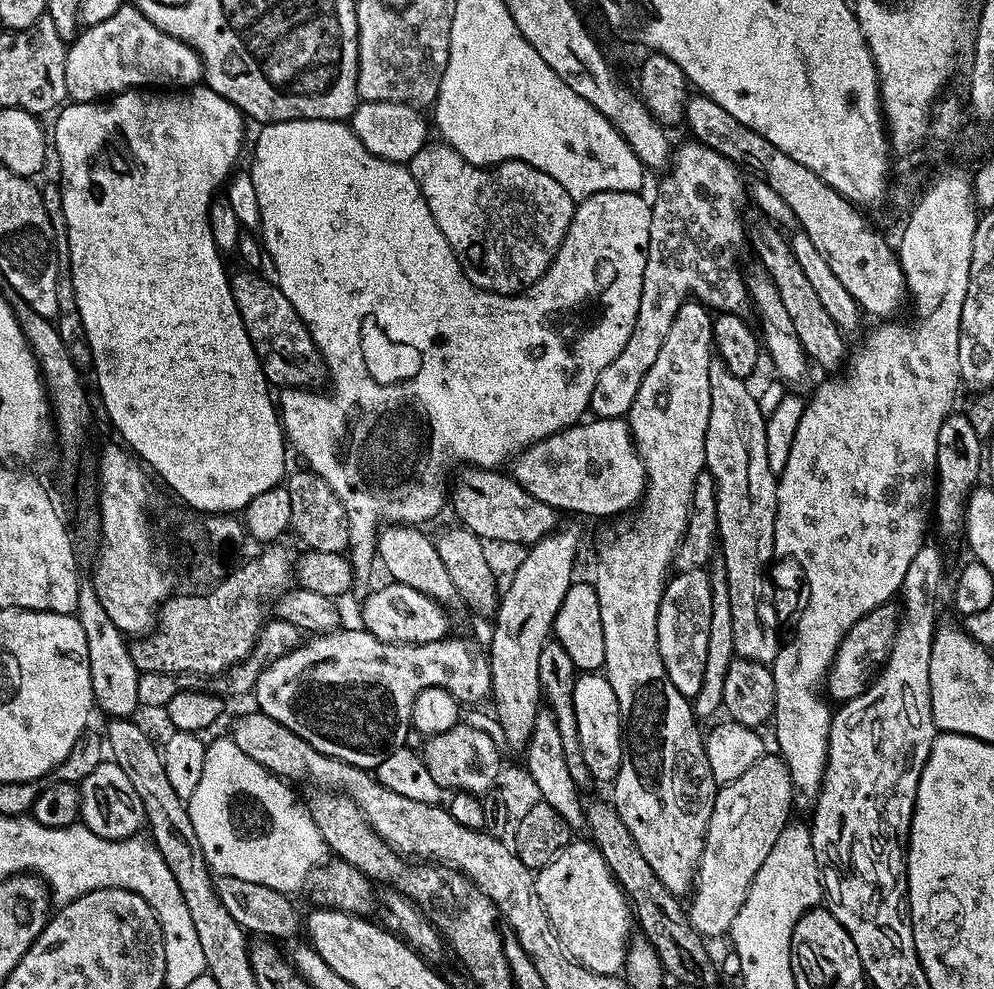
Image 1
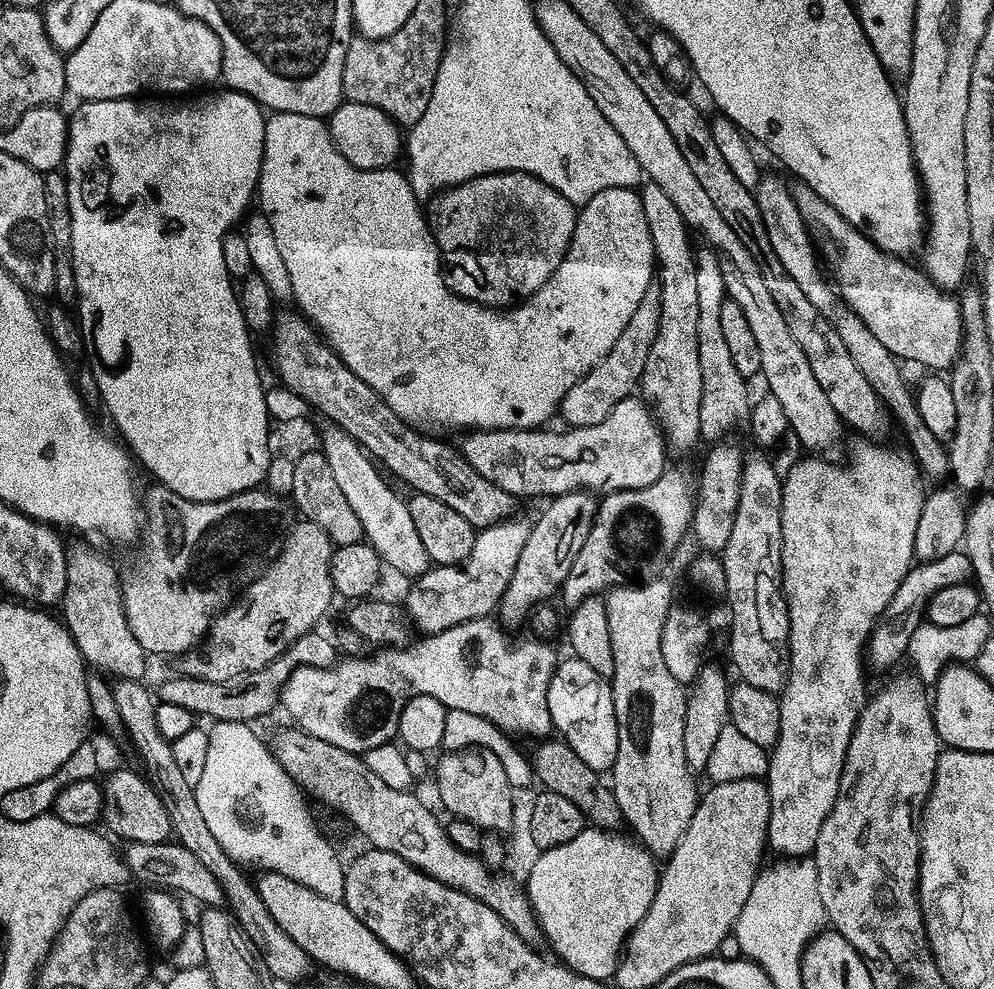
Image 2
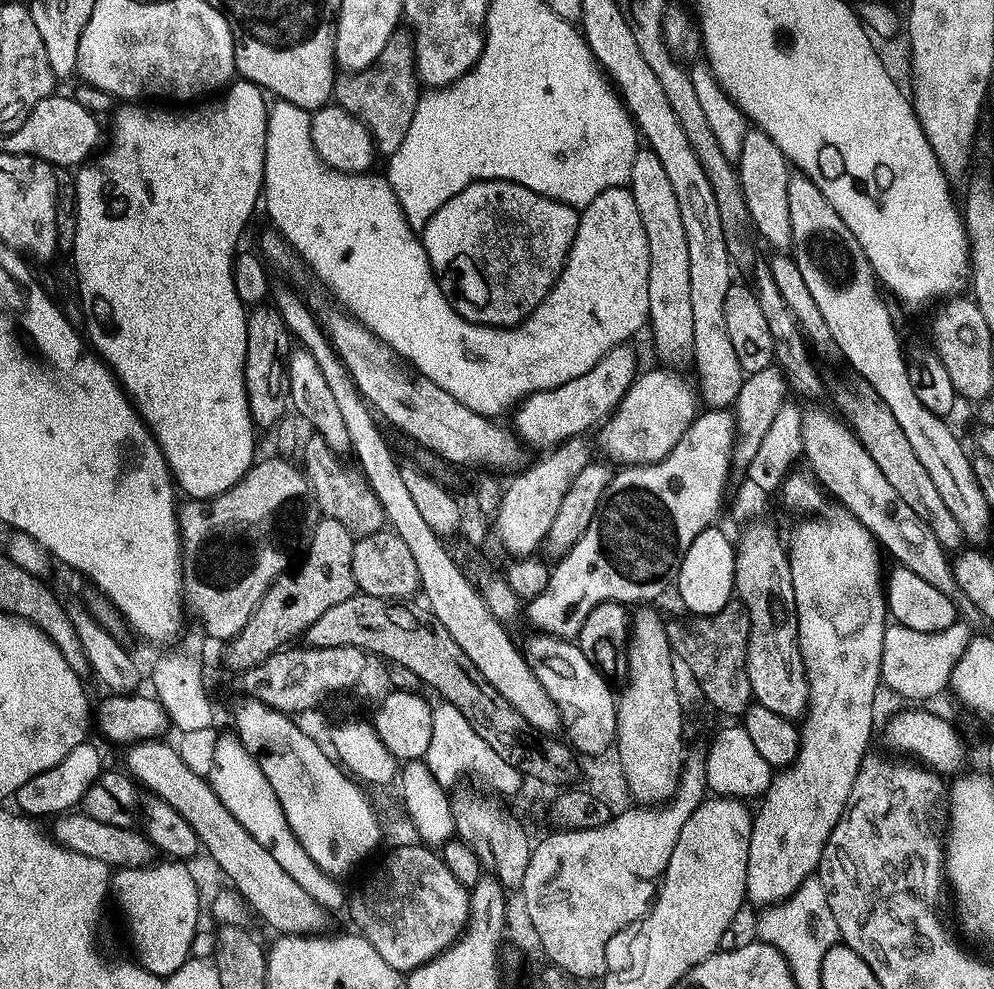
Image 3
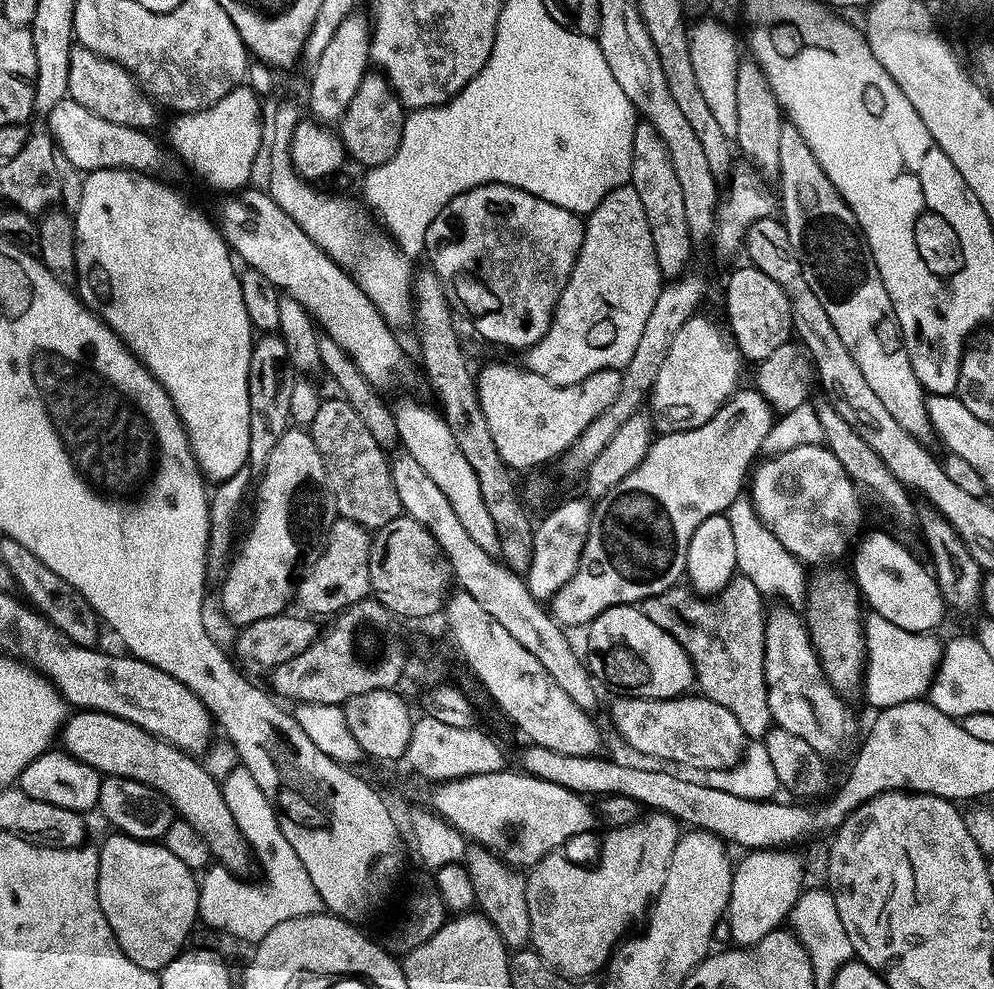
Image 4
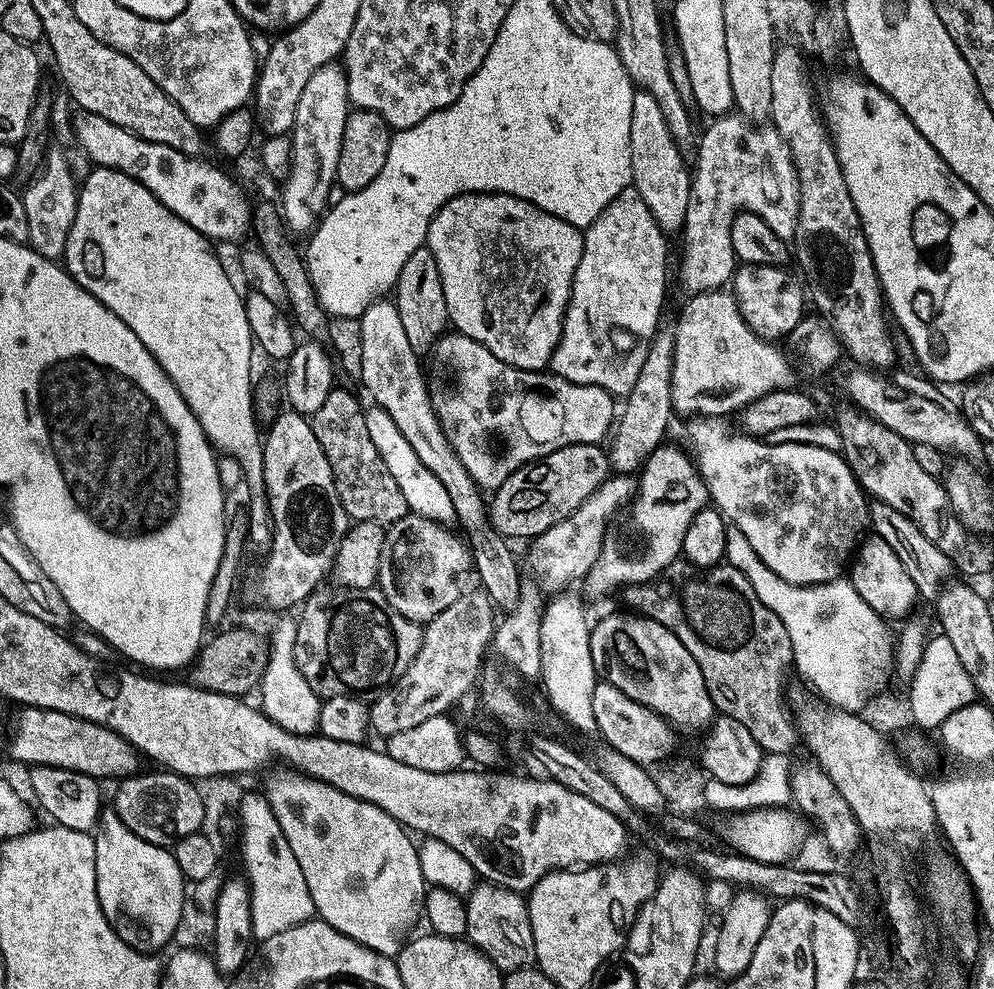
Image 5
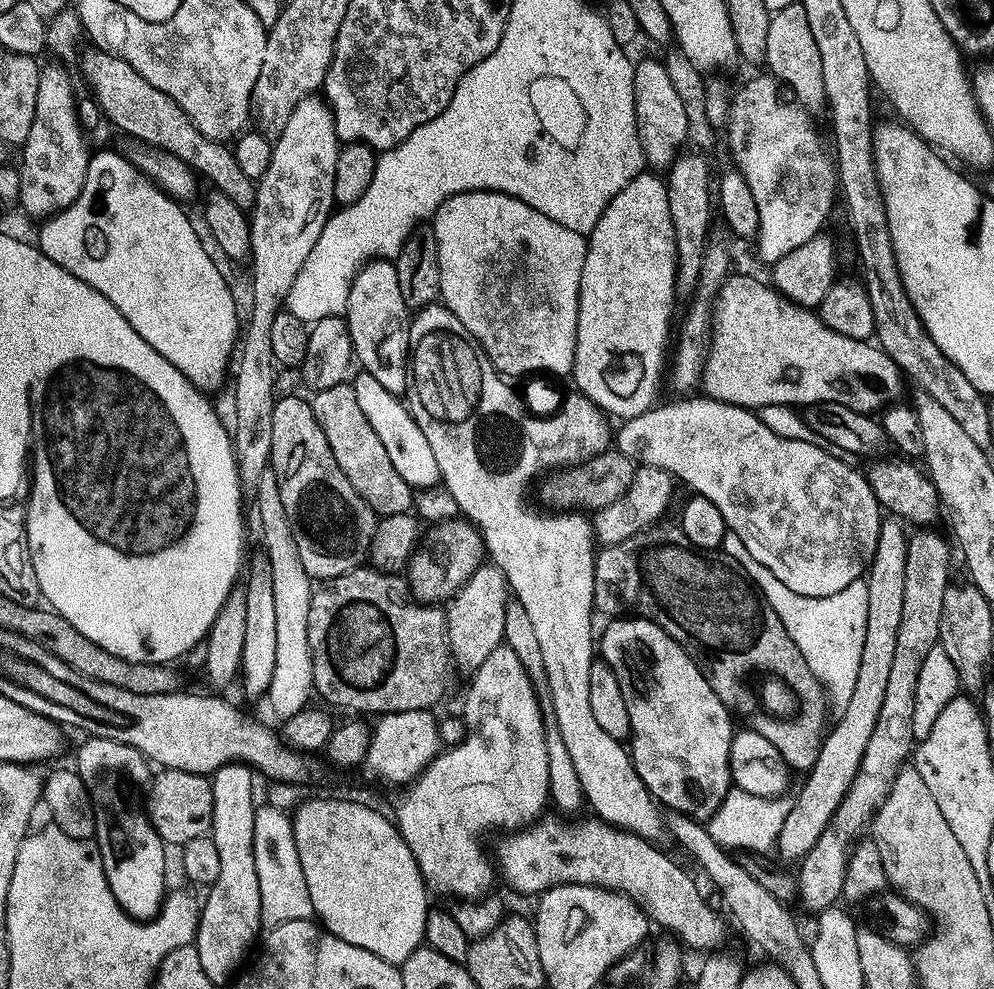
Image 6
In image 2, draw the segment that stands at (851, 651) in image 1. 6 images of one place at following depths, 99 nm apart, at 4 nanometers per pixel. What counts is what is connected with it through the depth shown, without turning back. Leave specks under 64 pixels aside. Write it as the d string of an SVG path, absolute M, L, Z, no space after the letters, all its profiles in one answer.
M957 550L940 556L936 560L928 560L917 563L908 569L904 575L904 581L894 590L894 598L886 606L884 615L876 622L876 627L872 629L872 635L868 637L866 645L866 664L869 669L876 672L884 672L887 668L892 668L901 659L905 659L910 638L914 634L916 627L925 619L926 609L929 607L934 594L946 586L958 586L967 584L973 579L972 563L967 554L962 550Z

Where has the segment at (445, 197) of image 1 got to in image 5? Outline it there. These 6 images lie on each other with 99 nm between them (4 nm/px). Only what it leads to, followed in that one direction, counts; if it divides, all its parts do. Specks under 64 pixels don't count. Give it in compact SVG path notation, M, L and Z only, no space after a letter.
M464 192L434 214L426 247L434 254L434 262L438 262L448 319L455 331L474 338L494 358L515 368L535 372L549 367L564 329L574 274L578 262L582 262L581 229L562 222L562 218L554 218L554 214L546 214L546 210L522 198L501 192Z

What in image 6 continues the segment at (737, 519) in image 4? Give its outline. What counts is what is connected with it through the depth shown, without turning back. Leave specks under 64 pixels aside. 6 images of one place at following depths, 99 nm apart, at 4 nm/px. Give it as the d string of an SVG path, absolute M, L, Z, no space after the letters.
M725 535L722 545L723 551L728 551L733 556L741 572L758 589L764 601L776 611L778 618L782 618L782 626L786 626L786 634L802 650L802 658L806 666L816 675L820 685L824 687L830 708L833 713L844 712L851 694L854 694L854 678L858 674L858 662L860 658L842 656L842 652L860 652L862 642L858 642L858 624L862 624L862 610L868 605L868 585L863 579L850 582L846 590L838 590L838 594L826 594L825 596L803 596L794 594L766 566L754 562L750 558L750 550L742 546L737 536Z

